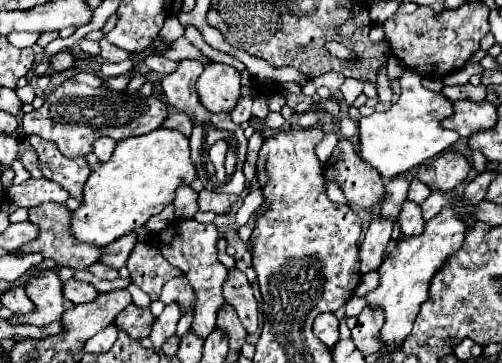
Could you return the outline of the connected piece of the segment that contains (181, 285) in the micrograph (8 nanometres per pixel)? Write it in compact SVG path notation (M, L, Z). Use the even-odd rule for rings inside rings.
M175 277L171 281L165 283L163 293L161 293L161 301L165 305L169 303L179 303L181 309L185 311L187 307L195 305L195 295L193 295L193 287L189 287L189 281L183 277Z

